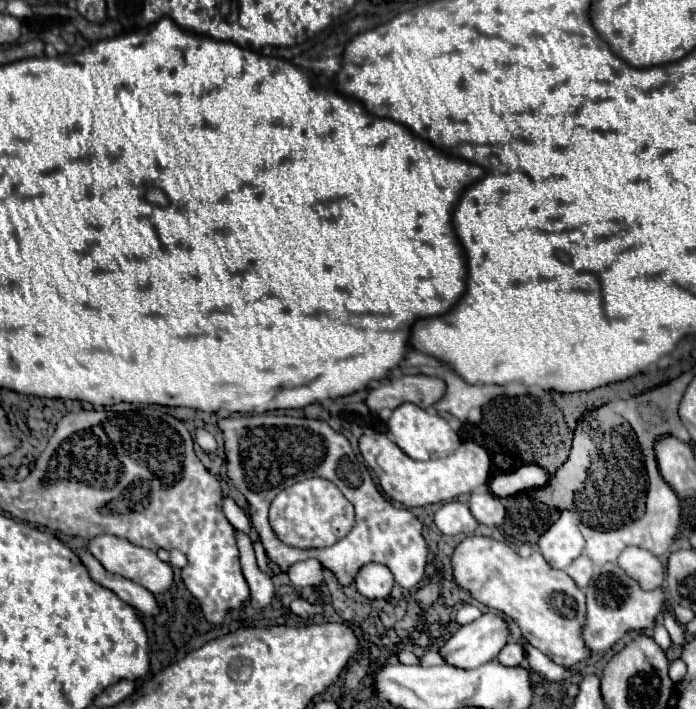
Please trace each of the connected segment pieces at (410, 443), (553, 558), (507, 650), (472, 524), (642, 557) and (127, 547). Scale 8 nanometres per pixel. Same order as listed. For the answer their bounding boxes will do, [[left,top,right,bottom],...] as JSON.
[[388,403,460,461],[538,511,586,569],[496,641,524,667],[434,501,478,535],[618,547,664,591],[88,535,174,595]]

